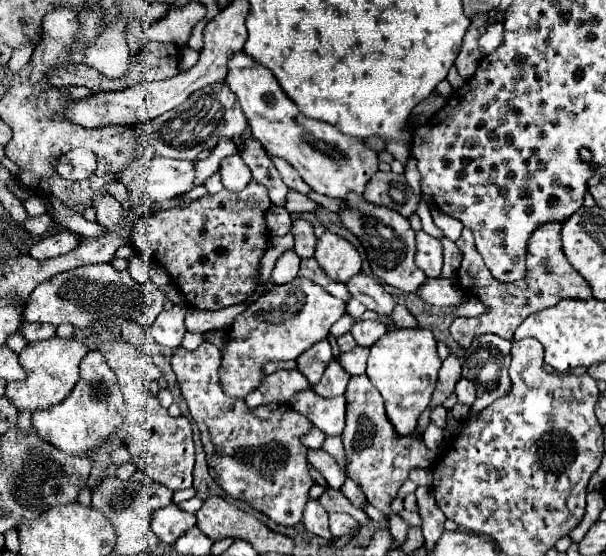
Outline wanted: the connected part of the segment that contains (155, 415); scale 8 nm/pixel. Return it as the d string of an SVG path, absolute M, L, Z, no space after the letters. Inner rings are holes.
M108 342L108 346L102 346L100 350L108 362L108 366L118 374L118 382L120 388L124 392L126 402L136 410L130 418L126 418L126 422L122 424L122 428L112 436L124 436L124 446L130 450L132 454L132 464L136 468L152 476L154 482L174 490L182 490L182 488L190 488L192 486L192 468L194 468L194 442L192 442L192 426L188 418L172 418L160 404L158 398L154 398L148 390L150 382L146 378L146 370L148 370L148 360L146 354L128 342ZM130 358L140 358L140 362L128 362Z

